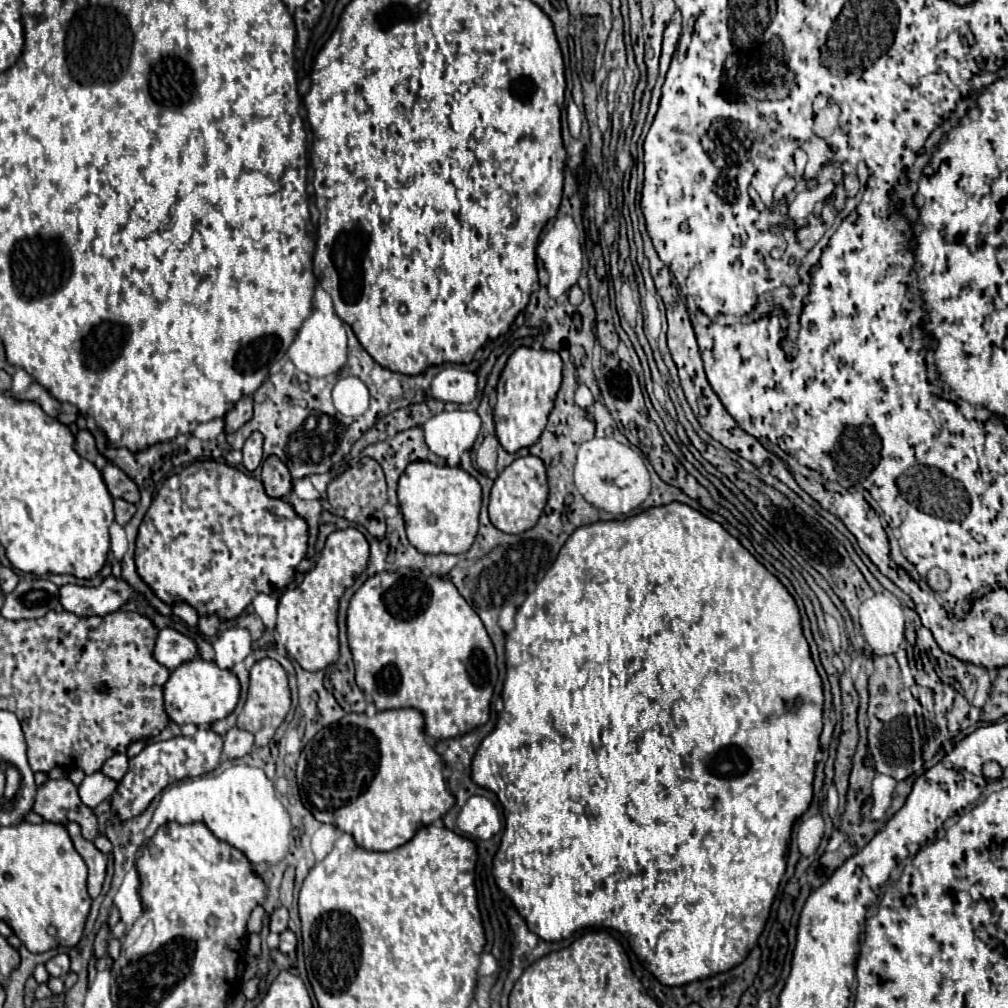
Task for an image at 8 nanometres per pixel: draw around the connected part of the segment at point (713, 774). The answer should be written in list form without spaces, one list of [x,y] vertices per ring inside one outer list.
[[[668,503],[660,507],[650,507],[638,515],[626,517],[626,519],[612,519],[612,521],[596,521],[594,525],[582,525],[578,527],[566,541],[566,545],[560,549],[558,559],[548,569],[546,577],[538,583],[534,593],[526,597],[526,601],[520,605],[516,613],[516,627],[506,635],[506,697],[502,689],[504,709],[500,713],[500,719],[494,727],[494,731],[480,743],[474,759],[472,759],[472,779],[480,787],[486,787],[494,791],[504,807],[504,835],[500,849],[494,857],[494,879],[496,885],[512,899],[518,913],[526,919],[528,929],[532,933],[538,933],[544,941],[560,941],[568,939],[574,931],[584,927],[602,927],[602,929],[614,929],[622,933],[628,941],[632,951],[638,955],[638,959],[644,963],[644,967],[658,977],[660,983],[678,987],[686,985],[698,979],[706,979],[712,975],[718,975],[726,969],[732,969],[740,965],[748,953],[754,949],[758,935],[762,933],[772,901],[776,897],[780,879],[786,873],[786,855],[788,855],[788,843],[792,835],[794,821],[810,807],[812,801],[812,781],[814,781],[814,769],[816,769],[816,753],[820,749],[818,739],[822,733],[822,709],[824,709],[824,689],[822,679],[816,671],[816,665],[810,655],[808,641],[802,633],[800,623],[800,611],[796,607],[794,597],[788,593],[788,589],[760,563],[746,547],[740,545],[736,537],[732,537],[720,523],[712,521],[710,517],[702,515],[700,511],[684,505],[684,503]]]

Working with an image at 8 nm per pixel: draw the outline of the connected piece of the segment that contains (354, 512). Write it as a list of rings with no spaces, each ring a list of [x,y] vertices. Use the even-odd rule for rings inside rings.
[[[362,457],[354,467],[346,469],[340,477],[336,477],[328,485],[328,503],[332,507],[330,513],[342,515],[352,523],[362,525],[376,539],[382,539],[386,533],[386,519],[384,519],[384,511],[382,511],[386,501],[388,501],[388,497],[386,497],[386,481],[384,481],[382,467],[378,465],[378,461],[374,461],[370,457]]]

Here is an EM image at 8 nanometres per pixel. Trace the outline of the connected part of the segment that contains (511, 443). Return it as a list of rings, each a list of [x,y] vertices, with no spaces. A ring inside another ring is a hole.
[[[518,347],[510,355],[500,375],[500,383],[496,389],[498,401],[494,407],[496,437],[508,453],[516,453],[522,447],[530,447],[540,439],[546,427],[546,419],[554,407],[560,383],[562,383],[562,359],[556,351]]]

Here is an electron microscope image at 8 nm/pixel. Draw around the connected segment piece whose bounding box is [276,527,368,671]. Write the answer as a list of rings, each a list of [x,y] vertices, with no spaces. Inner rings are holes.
[[[358,529],[334,531],[328,535],[324,551],[312,571],[296,589],[282,593],[278,601],[278,639],[286,647],[288,655],[296,659],[306,671],[318,671],[332,665],[338,659],[338,603],[340,597],[368,565],[368,541]]]

